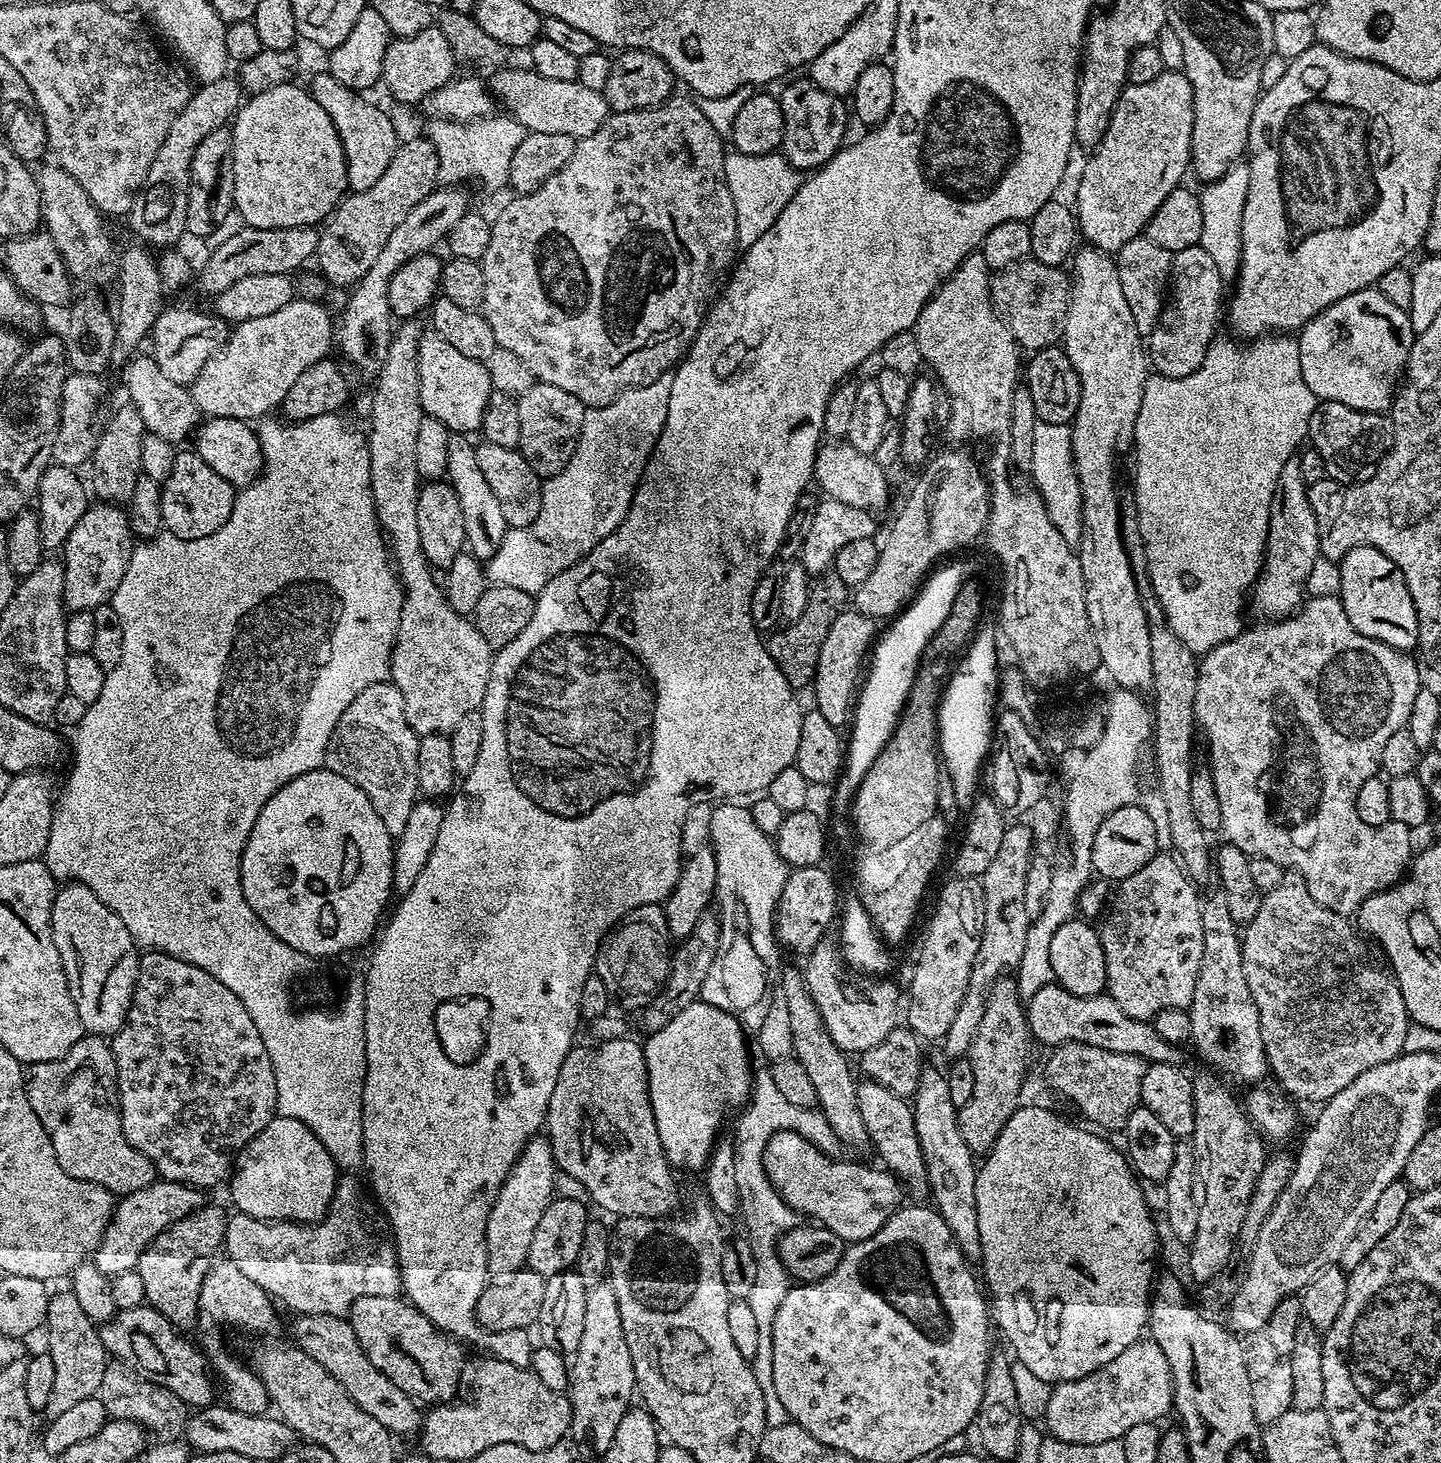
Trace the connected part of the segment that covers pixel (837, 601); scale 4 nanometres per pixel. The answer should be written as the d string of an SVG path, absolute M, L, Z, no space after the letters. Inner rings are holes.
M835 570L819 573L811 581L802 618L773 631L767 637L768 652L774 658L778 670L782 670L782 678L786 678L786 682L792 685L793 689L801 690L800 688L806 687L807 684L809 687L815 681L816 663L818 654L822 654L822 642L826 642L826 634L830 634L830 626L834 626L834 618L845 612L849 604L850 590L842 582L842 578L838 578Z

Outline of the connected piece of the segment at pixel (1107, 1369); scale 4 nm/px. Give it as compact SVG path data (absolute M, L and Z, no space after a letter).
M1141 1338L1131 1344L1114 1362L1106 1362L1086 1378L1062 1380L1050 1394L1042 1423L1053 1440L1071 1444L1097 1444L1119 1440L1138 1422L1155 1424L1173 1411L1172 1375L1166 1354L1150 1338Z

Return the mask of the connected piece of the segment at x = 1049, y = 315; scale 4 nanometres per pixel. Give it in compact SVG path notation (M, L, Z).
M1029 258L999 269L991 282L992 305L1021 349L1029 353L1041 352L1063 341L1068 300L1072 296L1072 281L1063 267L1046 266Z

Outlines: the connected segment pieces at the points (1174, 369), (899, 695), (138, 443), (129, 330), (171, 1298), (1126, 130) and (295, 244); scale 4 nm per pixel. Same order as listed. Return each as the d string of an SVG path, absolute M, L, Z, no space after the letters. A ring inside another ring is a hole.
M1196 245L1173 253L1170 297L1165 301L1158 325L1146 342L1149 363L1159 375L1188 377L1200 368L1215 339L1218 316L1222 314L1222 287L1224 281L1218 266L1204 247Z
M966 562L945 563L937 567L922 583L919 592L911 603L895 617L890 628L877 639L870 656L870 665L865 675L865 682L860 690L859 702L850 725L850 738L846 746L845 763L833 785L831 817L847 819L852 801L861 786L862 779L874 764L875 758L885 748L886 742L893 736L893 731L904 712L906 698L913 686L914 674L920 664L921 654L929 644L929 639L938 632L939 626L946 620L959 590L968 579L973 577L972 568Z
M131 406L118 409L105 422L104 429L102 427L99 429L90 461L90 469L92 468L92 484L90 480L90 488L97 501L107 502L117 506L127 505L131 501L134 494L134 486L137 484L138 478L142 475L140 467L142 466L142 442L145 435L146 429L142 422L142 414L138 414L138 410Z
M128 248L124 253L119 253L118 264L120 269L116 276L120 279L120 309L115 309L116 341L112 347L111 363L123 366L132 359L140 343L149 339L154 322L162 311L160 292L162 281L160 266L155 255L151 256L144 248ZM136 348L136 349L135 349Z
M205 1203L194 1214L162 1230L136 1264L135 1269L142 1274L142 1282L146 1285L145 1301L178 1329L189 1330L198 1321L202 1282L221 1255L228 1218L229 1213L218 1205Z
M1165 70L1152 82L1134 85L1129 83L1116 103L1110 126L1092 156L1080 172L1080 185L1076 188L1074 211L1078 232L1093 248L1116 254L1132 239L1139 237L1150 222L1154 210L1166 202L1170 190L1181 187L1184 171L1187 173L1192 159L1192 127L1194 126L1194 94L1183 71Z
M245 226L242 230L238 230L238 234L228 238L226 242L220 246L211 249L210 255L201 272L199 269L198 280L200 276L201 288L209 294L215 296L222 290L226 290L229 286L234 286L238 282L238 278L250 278L250 274L296 274L305 267L304 264L313 259L318 246L319 231L315 227L310 228L249 228Z

